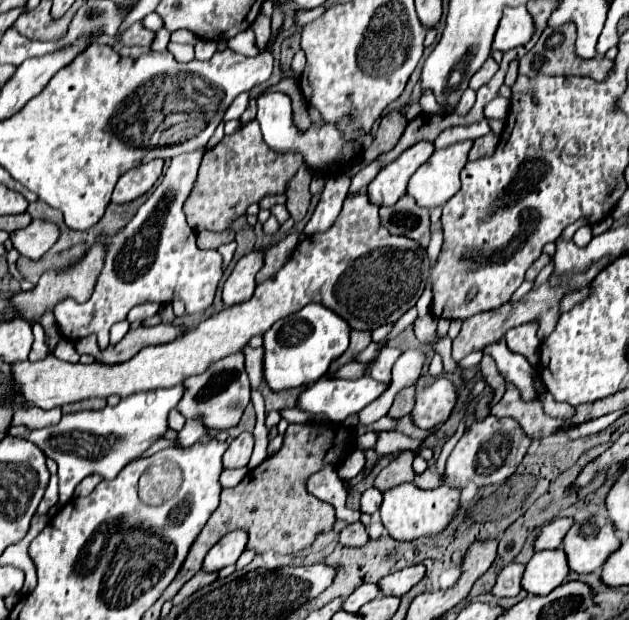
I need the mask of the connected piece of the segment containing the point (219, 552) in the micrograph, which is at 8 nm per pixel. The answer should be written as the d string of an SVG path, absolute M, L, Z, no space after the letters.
M230 531L226 533L226 537L222 537L206 555L204 559L204 567L202 571L210 573L210 571L220 571L226 565L234 565L238 561L238 557L242 555L242 551L246 549L246 531Z

